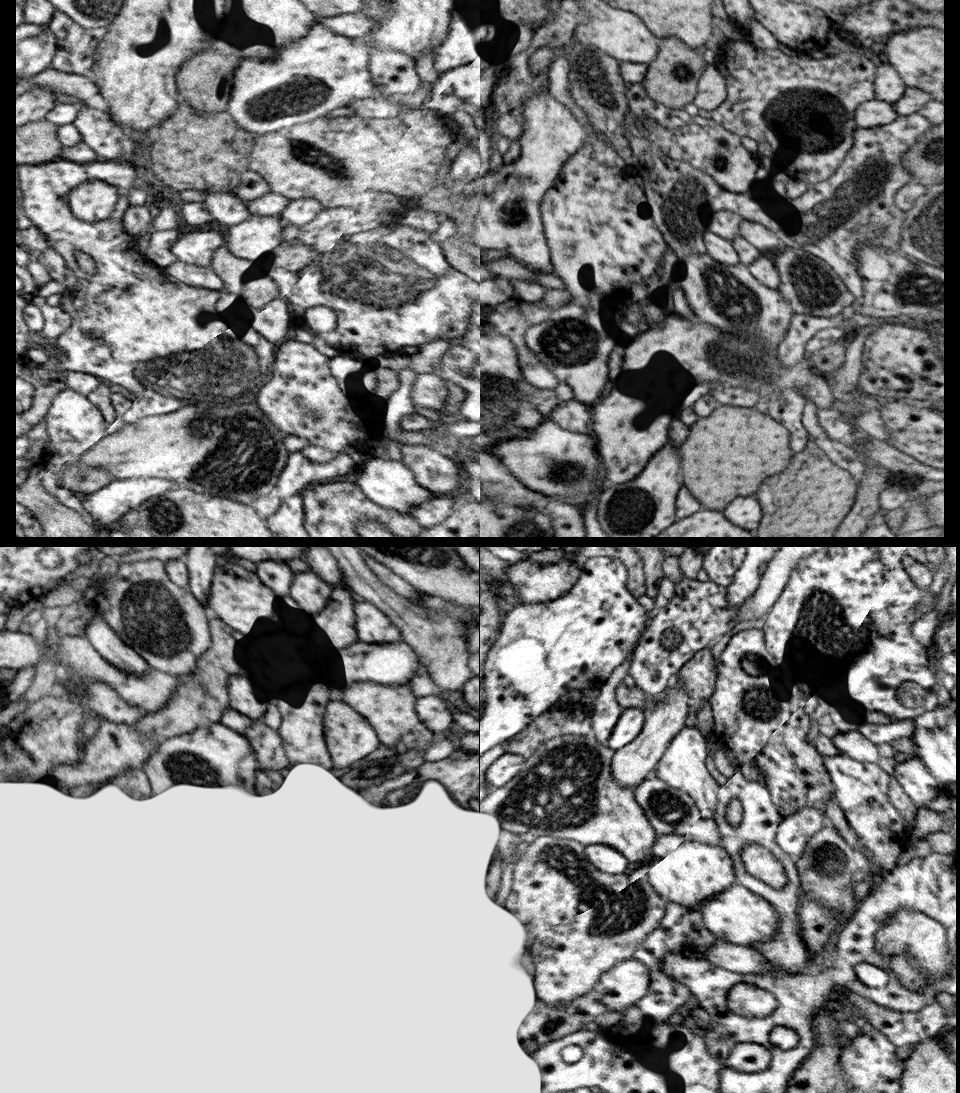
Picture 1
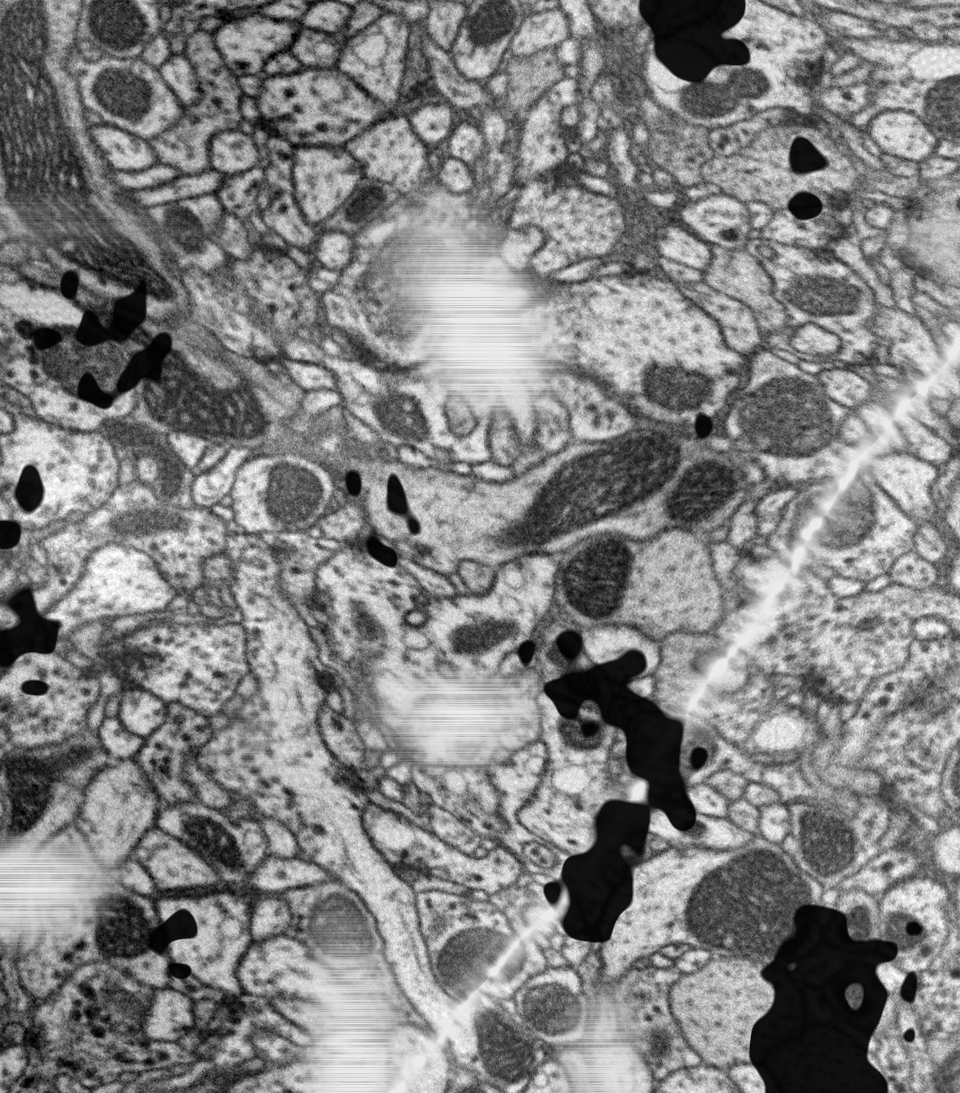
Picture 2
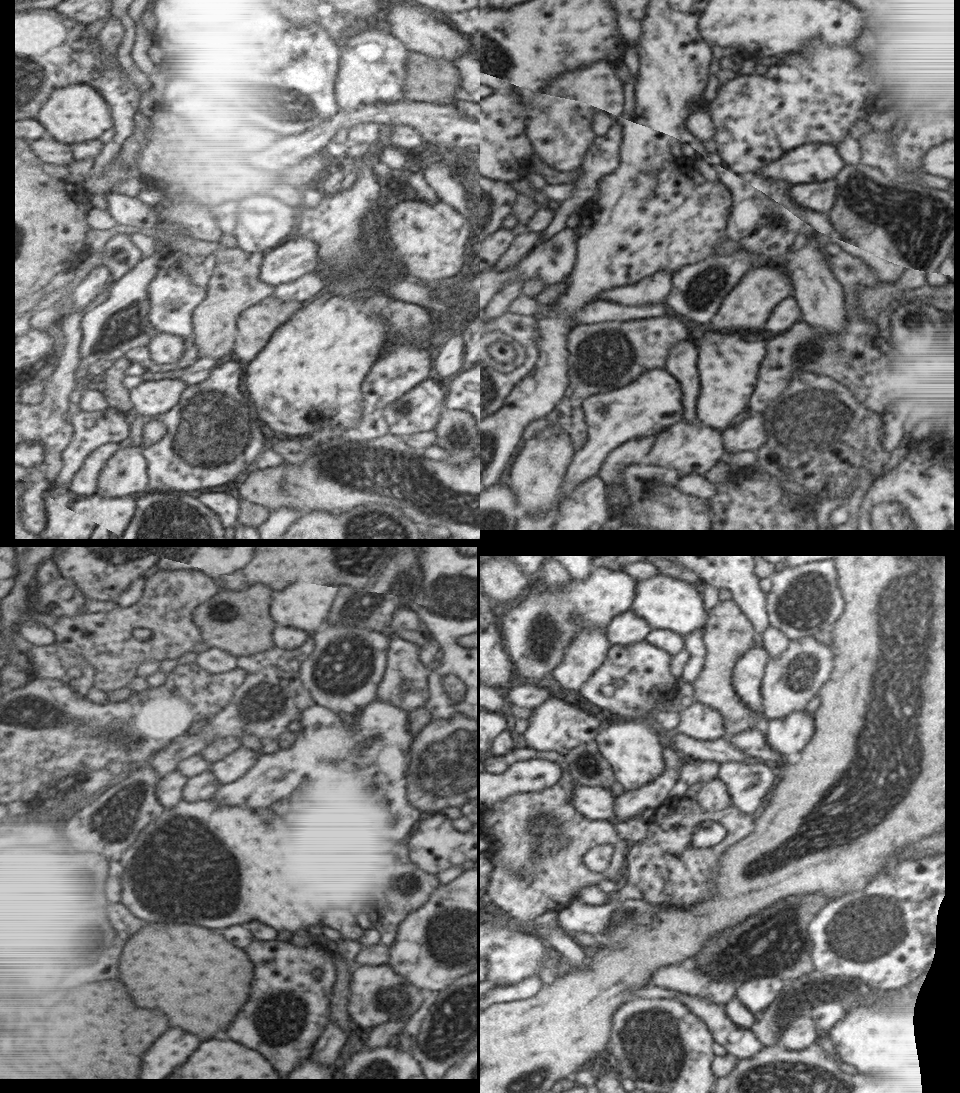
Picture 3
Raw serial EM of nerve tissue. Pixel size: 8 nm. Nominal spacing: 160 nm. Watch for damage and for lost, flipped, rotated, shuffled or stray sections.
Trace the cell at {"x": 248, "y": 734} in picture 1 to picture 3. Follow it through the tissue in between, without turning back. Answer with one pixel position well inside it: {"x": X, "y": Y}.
{"x": 693, "y": 770}

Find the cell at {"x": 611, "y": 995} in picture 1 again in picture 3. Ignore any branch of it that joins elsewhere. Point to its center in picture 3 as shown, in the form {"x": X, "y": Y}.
{"x": 749, "y": 435}

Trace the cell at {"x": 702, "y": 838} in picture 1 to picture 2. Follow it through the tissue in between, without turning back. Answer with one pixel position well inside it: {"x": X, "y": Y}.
{"x": 275, "y": 875}

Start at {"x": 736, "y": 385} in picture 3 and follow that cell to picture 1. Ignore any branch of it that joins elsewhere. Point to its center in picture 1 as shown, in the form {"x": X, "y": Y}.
{"x": 687, "y": 873}

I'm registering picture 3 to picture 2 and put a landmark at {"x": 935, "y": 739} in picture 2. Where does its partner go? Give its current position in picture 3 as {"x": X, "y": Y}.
{"x": 17, "y": 730}

